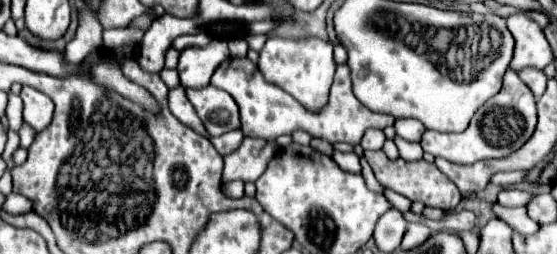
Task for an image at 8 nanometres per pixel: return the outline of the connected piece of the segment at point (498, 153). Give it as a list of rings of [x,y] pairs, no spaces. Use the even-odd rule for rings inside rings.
[[[506,71],[504,85],[498,95],[494,95],[486,105],[482,105],[466,131],[462,133],[438,133],[438,131],[424,131],[420,145],[426,153],[434,157],[448,159],[452,163],[468,165],[476,163],[480,159],[498,159],[508,157],[516,149],[520,149],[534,133],[536,129],[536,101],[530,89],[520,81],[520,77],[514,71]]]

